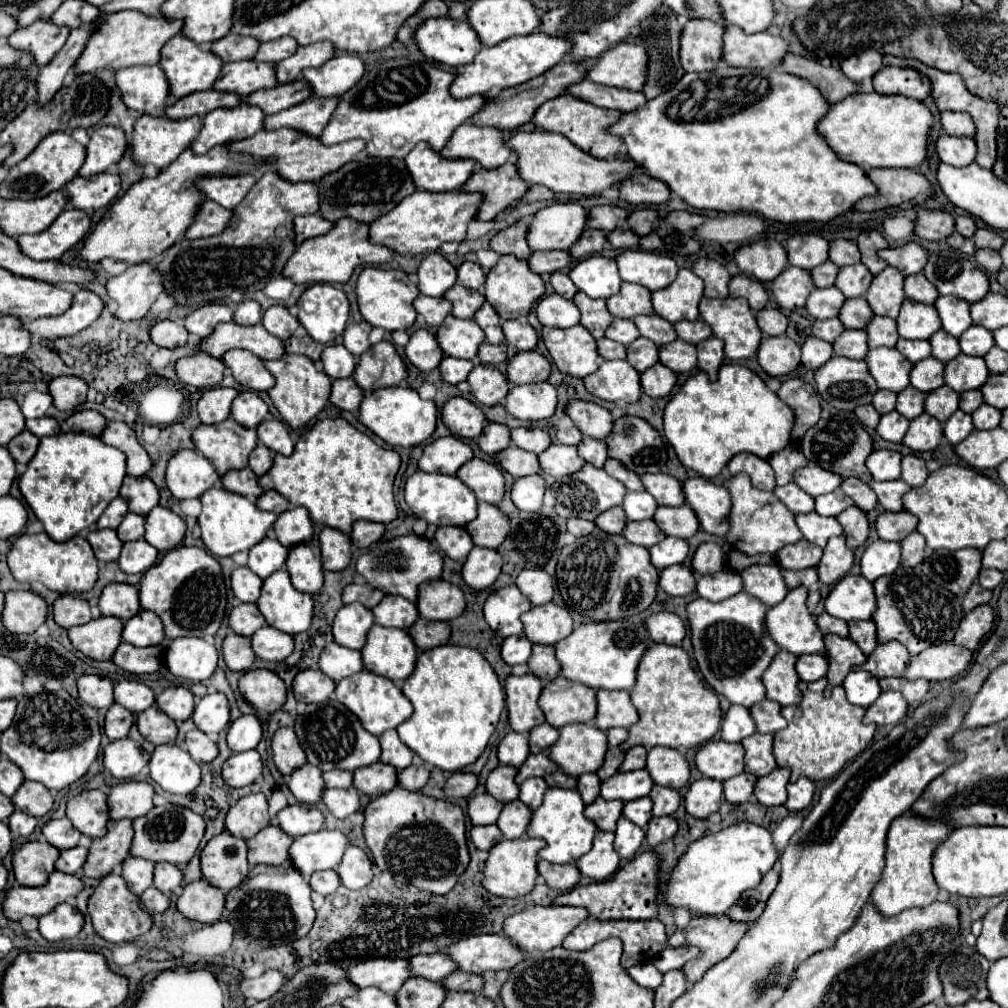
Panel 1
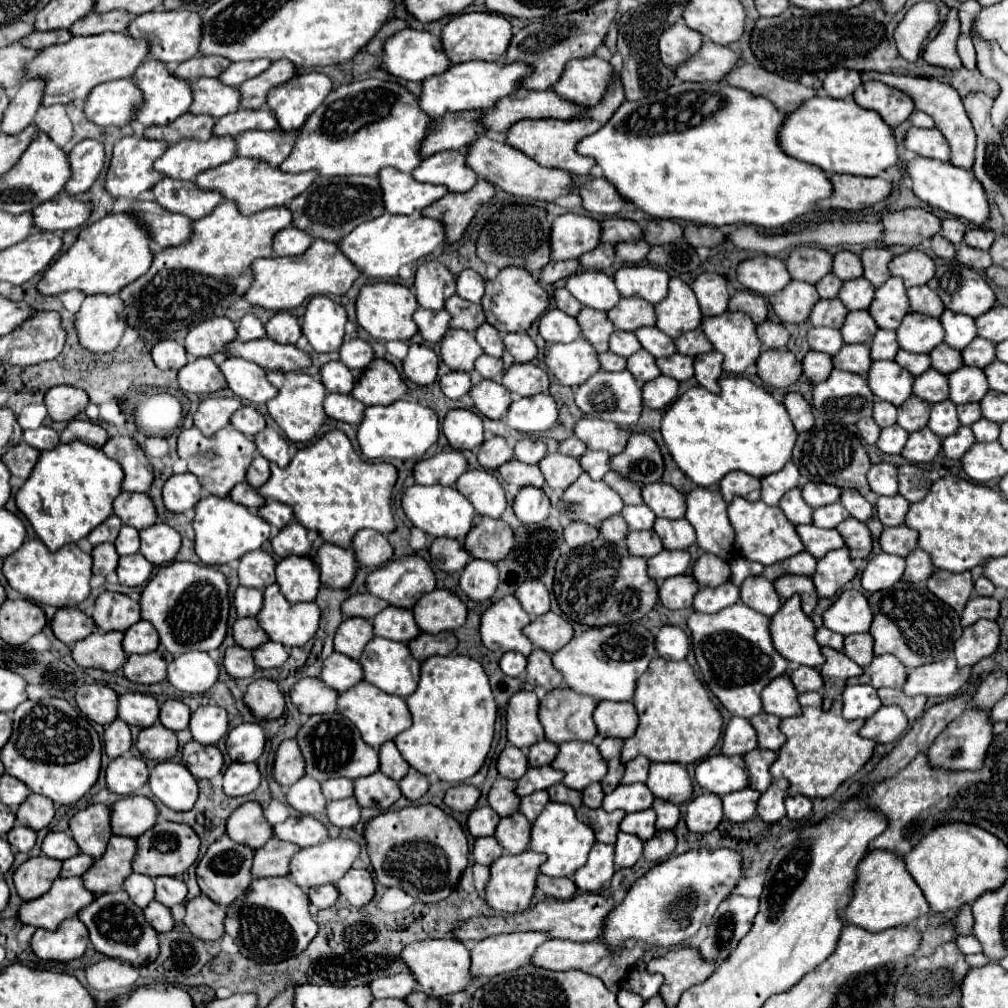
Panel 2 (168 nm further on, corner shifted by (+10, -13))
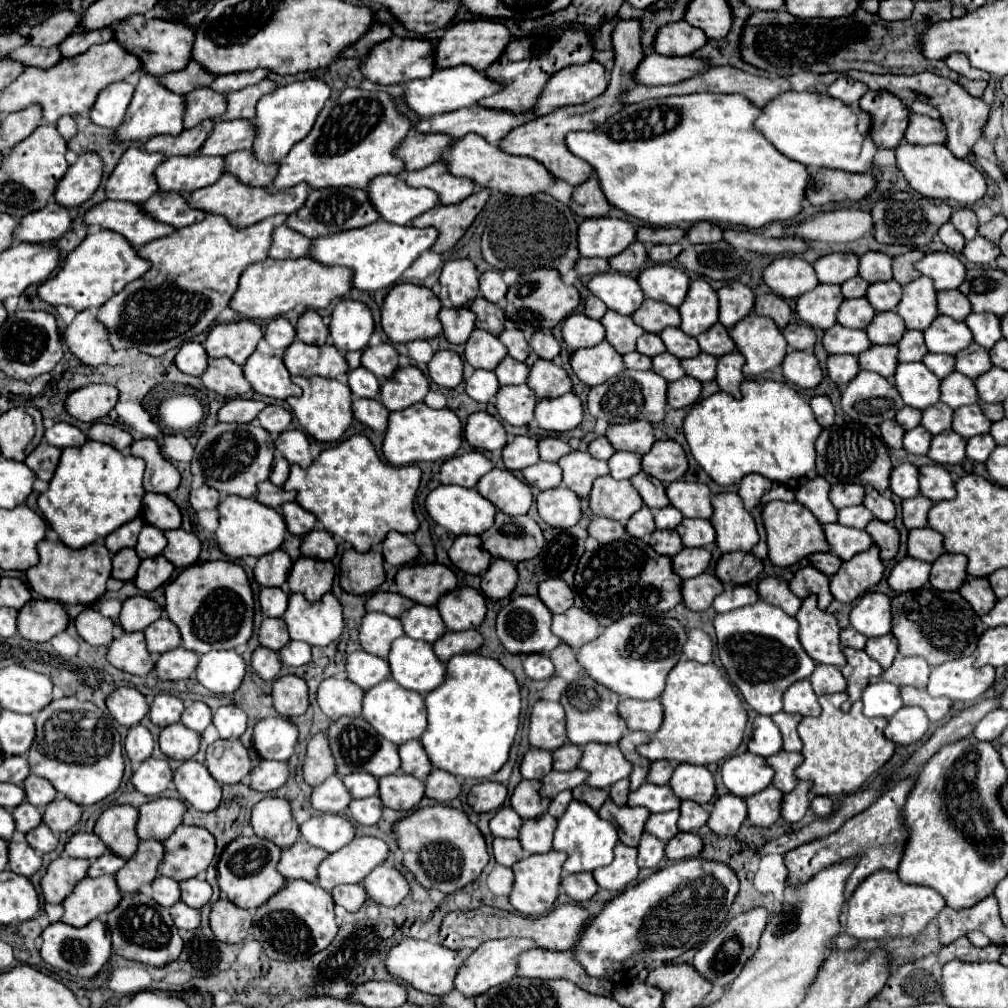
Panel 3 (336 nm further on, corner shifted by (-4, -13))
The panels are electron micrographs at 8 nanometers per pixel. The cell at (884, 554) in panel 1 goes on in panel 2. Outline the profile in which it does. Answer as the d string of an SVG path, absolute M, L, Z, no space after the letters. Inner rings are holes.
M878 553L874 555L866 569L862 571L862 587L868 591L868 593L876 593L876 591L882 591L882 589L888 589L892 587L904 573L904 567L906 567L906 561L904 557L898 557L898 555L888 555L888 553Z

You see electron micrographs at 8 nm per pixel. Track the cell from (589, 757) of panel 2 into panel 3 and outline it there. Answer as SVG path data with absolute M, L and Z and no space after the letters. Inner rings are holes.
M588 743L584 747L584 757L580 759L578 767L588 771L586 783L598 789L608 789L616 781L632 773L632 763L626 761L618 745L602 745L602 743Z

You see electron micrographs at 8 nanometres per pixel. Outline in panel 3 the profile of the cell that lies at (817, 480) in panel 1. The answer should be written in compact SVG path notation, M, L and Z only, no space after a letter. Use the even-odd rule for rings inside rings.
M834 485L830 499L836 509L844 509L850 505L860 505L864 501L864 493L864 485Z

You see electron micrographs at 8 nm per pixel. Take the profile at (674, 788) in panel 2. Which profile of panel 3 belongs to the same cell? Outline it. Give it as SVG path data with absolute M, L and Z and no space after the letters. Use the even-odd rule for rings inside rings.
M678 765L670 779L670 787L678 797L696 801L700 805L710 803L716 793L714 777L704 765Z

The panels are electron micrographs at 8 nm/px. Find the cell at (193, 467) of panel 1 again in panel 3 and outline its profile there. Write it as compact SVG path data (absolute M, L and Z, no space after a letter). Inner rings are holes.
M202 485L200 489L190 493L190 505L196 511L214 509L214 507L218 507L218 503L220 503L220 491L216 491L216 489L208 487L208 485Z

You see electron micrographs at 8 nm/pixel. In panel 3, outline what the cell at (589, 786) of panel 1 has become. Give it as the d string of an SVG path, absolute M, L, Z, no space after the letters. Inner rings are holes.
M622 779L622 781L618 781L618 783L614 783L614 785L610 787L610 799L612 799L616 805L626 805L628 793L630 793L630 781L628 781L628 779Z

